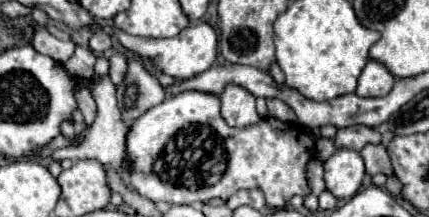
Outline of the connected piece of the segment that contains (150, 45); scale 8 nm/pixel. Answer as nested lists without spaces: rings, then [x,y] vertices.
[[[197,21],[191,23],[189,27],[185,27],[179,35],[171,37],[171,39],[145,39],[145,37],[133,37],[127,35],[115,27],[101,27],[111,35],[117,35],[119,41],[123,43],[123,47],[127,47],[133,53],[139,53],[141,57],[151,59],[163,73],[177,77],[177,79],[191,79],[203,71],[207,71],[209,67],[215,65],[217,61],[217,33],[215,29],[205,23],[205,21]]]

